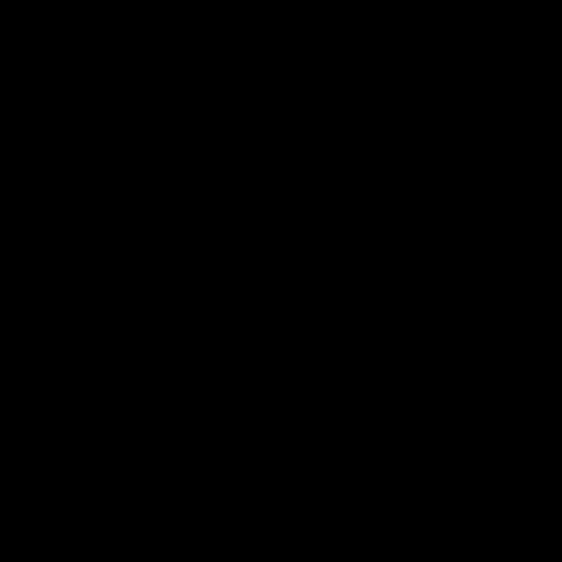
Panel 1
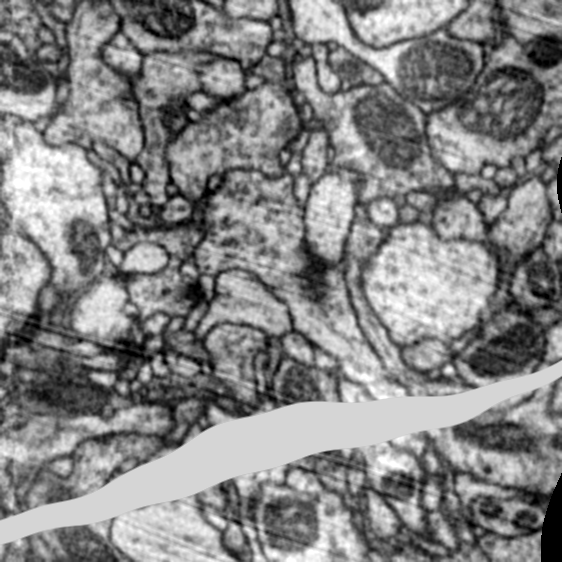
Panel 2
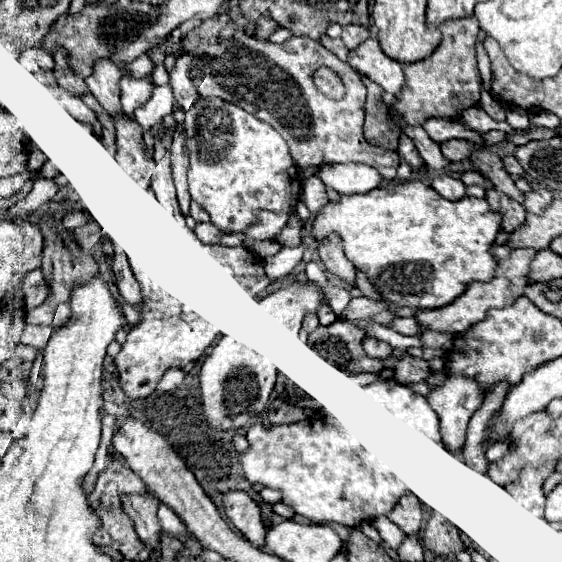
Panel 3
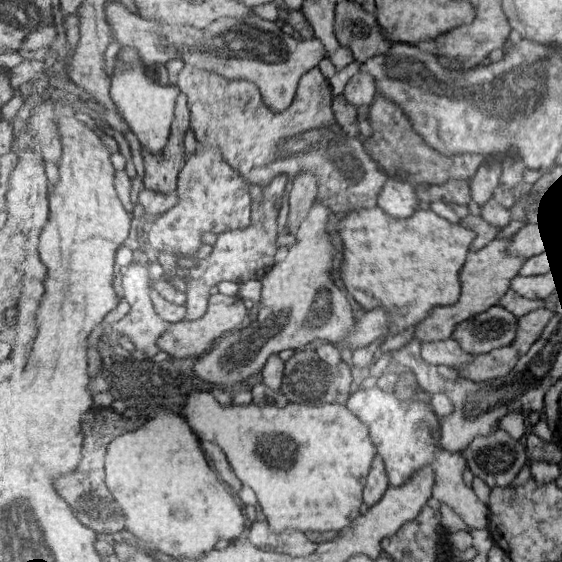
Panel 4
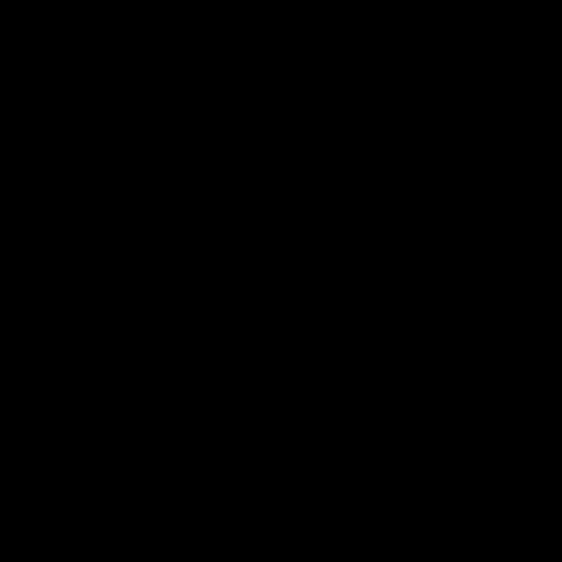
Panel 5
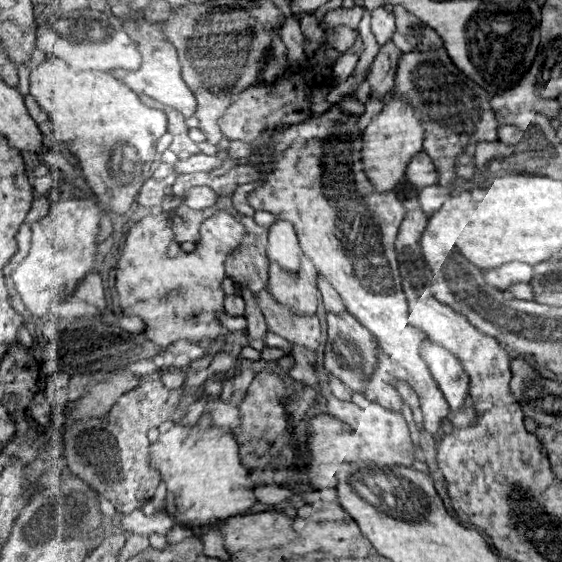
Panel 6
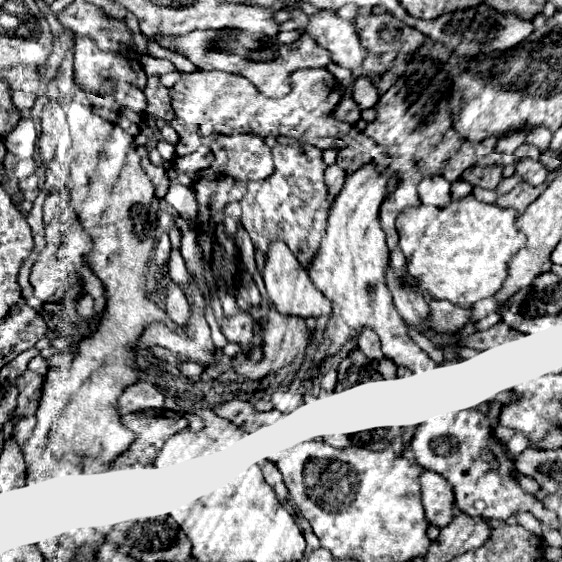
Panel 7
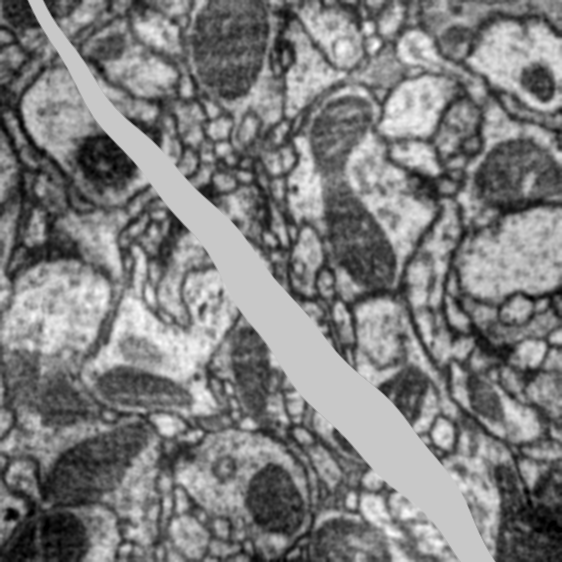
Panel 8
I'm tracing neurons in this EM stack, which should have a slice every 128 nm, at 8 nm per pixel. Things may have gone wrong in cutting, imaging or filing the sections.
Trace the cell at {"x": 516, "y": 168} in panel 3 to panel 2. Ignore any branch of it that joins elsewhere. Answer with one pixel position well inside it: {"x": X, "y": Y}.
{"x": 505, "y": 177}

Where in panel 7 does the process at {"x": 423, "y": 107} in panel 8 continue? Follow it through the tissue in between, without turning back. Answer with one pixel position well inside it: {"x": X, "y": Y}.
{"x": 353, "y": 274}

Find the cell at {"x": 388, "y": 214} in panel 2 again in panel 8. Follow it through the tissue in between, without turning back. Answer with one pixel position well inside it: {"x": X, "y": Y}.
{"x": 416, "y": 155}

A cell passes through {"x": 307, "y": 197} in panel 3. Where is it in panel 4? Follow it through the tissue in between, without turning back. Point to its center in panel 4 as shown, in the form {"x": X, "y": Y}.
{"x": 302, "y": 135}

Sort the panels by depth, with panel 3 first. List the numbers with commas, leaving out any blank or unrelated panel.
3, 4, 7, 2, 6, 8

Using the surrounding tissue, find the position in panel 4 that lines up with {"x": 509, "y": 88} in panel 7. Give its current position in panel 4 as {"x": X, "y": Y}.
{"x": 482, "y": 118}

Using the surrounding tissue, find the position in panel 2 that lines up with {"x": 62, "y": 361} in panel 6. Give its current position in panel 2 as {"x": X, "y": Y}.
{"x": 18, "y": 401}

